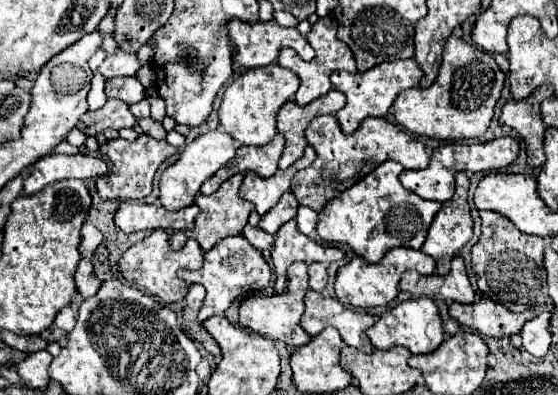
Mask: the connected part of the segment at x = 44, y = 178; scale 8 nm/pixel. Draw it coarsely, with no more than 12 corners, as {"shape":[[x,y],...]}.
{"shape":[[48,154],[32,166],[24,192],[66,178],[100,178],[102,156]]}

